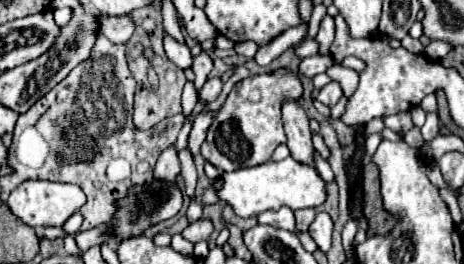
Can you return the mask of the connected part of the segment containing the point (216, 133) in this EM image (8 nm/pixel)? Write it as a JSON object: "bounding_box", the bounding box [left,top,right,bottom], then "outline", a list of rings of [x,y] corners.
{"bounding_box":[202,69,302,171],"outline":[[[286,69],[270,75],[254,75],[240,81],[228,95],[226,103],[220,107],[214,123],[208,129],[208,137],[202,143],[202,157],[210,161],[220,171],[236,171],[240,167],[254,167],[270,161],[274,149],[286,143],[286,133],[282,127],[282,103],[288,99],[300,99],[302,85],[300,79]]]}

